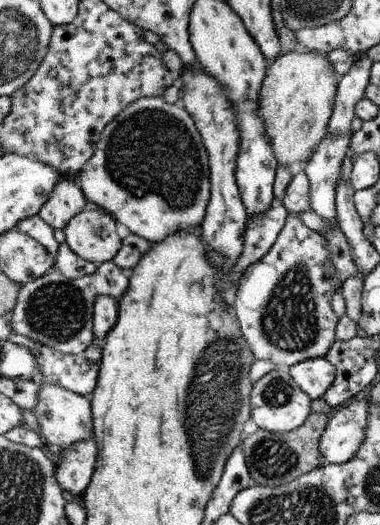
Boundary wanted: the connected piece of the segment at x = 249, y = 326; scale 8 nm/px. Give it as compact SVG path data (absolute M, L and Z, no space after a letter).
M290 214L286 219L284 228L280 231L278 238L276 239L275 245L272 245L272 248L260 261L250 265L241 276L241 279L238 281L238 287L236 292L232 297L232 304L234 305L234 310L240 322L240 329L244 333L245 341L250 345L252 353L254 353L254 362L258 360L265 360L271 362L274 365L274 369L278 371L289 371L294 365L301 364L302 361L310 360L313 358L325 357L330 349L336 344L336 328L340 323L340 319L334 313L333 308L331 307L331 302L333 296L335 295L338 285L342 286L340 275L336 271L336 267L332 265L332 259L330 259L330 249L328 249L327 239L322 235L322 233L317 233L316 231L308 229L306 225L302 224L299 215Z

